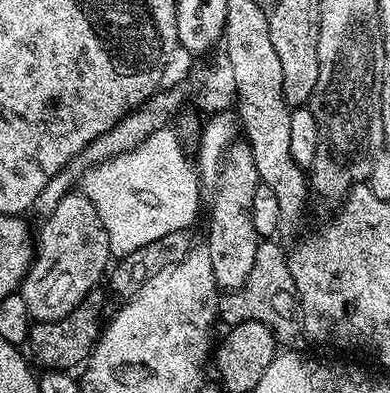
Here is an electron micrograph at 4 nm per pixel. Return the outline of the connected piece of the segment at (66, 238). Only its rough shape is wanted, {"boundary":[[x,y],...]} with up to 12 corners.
{"boundary":[[64,195],[20,293],[34,322],[68,316],[111,265],[92,200]]}

